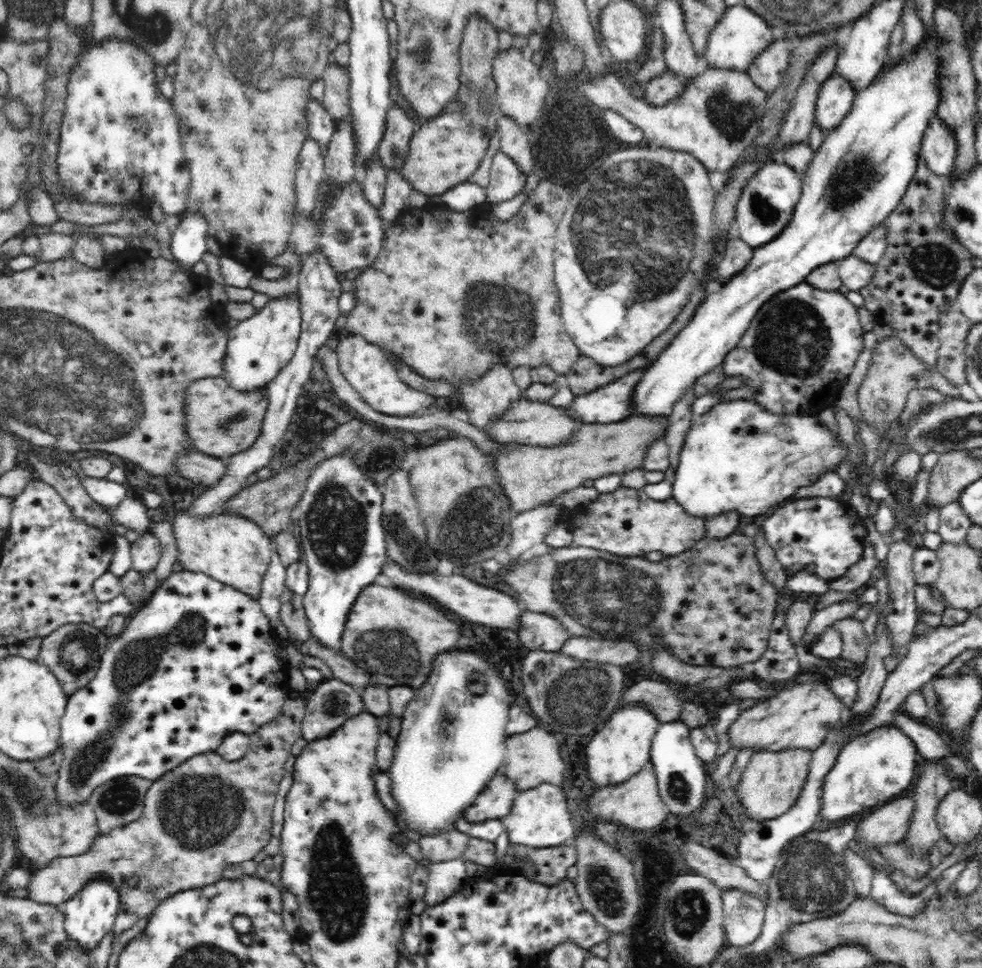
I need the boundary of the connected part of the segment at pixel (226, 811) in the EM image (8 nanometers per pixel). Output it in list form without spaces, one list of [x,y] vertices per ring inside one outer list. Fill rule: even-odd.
[[[303,692],[296,696],[290,694],[278,716],[249,735],[249,752],[242,758],[230,762],[216,751],[208,751],[193,756],[172,771],[166,772],[166,776],[162,775],[162,780],[152,781],[146,792],[144,810],[136,825],[128,823],[124,827],[113,828],[108,834],[100,833],[88,852],[54,859],[46,868],[38,869],[38,872],[32,874],[27,886],[29,898],[40,904],[62,904],[78,894],[91,878],[106,877],[120,887],[121,907],[111,930],[114,940],[121,932],[132,928],[138,920],[150,916],[157,904],[174,893],[218,882],[224,878],[223,872],[229,865],[253,860],[272,837],[272,811],[277,800],[276,793],[284,778],[284,764],[292,745],[302,736],[301,722],[307,711],[306,707]]]

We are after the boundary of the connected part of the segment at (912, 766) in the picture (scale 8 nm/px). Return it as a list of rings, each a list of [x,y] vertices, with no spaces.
[[[884,724],[858,734],[843,746],[834,766],[823,778],[820,789],[823,806],[819,810],[819,820],[836,822],[866,812],[880,802],[892,802],[912,784],[919,759],[914,741],[895,724]]]

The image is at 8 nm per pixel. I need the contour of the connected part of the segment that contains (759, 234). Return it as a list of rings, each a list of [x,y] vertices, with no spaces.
[[[767,162],[747,182],[735,208],[735,234],[756,249],[772,242],[788,226],[802,192],[801,177],[787,164]]]

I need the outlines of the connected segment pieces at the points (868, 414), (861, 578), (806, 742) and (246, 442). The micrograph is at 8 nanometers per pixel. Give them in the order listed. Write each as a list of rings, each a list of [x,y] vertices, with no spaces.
[[[885,336],[878,340],[876,346],[871,350],[871,355],[870,368],[862,380],[857,395],[861,415],[874,428],[873,431],[878,431],[880,435],[884,435],[889,429],[894,429],[897,419],[904,410],[910,390],[935,388],[946,397],[960,396],[957,386],[950,384],[950,381],[936,368],[931,370],[931,367],[923,363],[898,336]]]
[[[867,542],[864,546],[862,559],[848,569],[844,578],[830,581],[830,589],[847,593],[852,591],[860,592],[872,583],[874,576],[871,574],[871,570],[876,570],[879,565],[875,548],[871,543]]]
[[[789,682],[780,692],[770,696],[750,710],[742,711],[730,726],[732,746],[738,748],[770,748],[770,751],[786,751],[789,748],[816,750],[831,731],[844,719],[846,706],[826,682]]]
[[[225,377],[195,380],[184,394],[184,429],[195,450],[229,459],[248,450],[260,436],[268,403],[264,391],[241,394]]]

